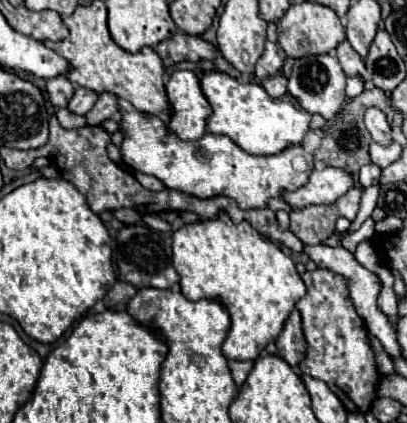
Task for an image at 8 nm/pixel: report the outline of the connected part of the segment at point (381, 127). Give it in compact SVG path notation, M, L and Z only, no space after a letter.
M371 107L371 109L365 111L365 127L371 133L373 141L377 141L381 145L389 145L391 143L391 127L389 127L385 115L379 109Z

